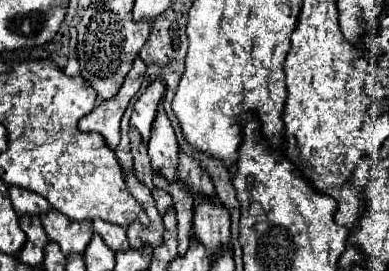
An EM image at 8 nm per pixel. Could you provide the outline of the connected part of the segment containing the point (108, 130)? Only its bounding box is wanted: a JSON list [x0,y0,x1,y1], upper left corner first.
[78,57,146,149]

